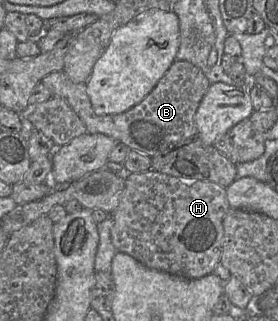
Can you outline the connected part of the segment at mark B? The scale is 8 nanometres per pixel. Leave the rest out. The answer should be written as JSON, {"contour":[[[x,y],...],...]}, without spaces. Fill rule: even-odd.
{"contour":[[[175,60],[154,89],[137,105],[114,115],[97,115],[93,110],[84,83],[74,83],[62,71],[46,75],[42,81],[53,93],[63,99],[80,117],[91,134],[104,134],[130,149],[154,157],[166,154],[196,137],[195,114],[211,83],[200,68],[188,61]]]}

